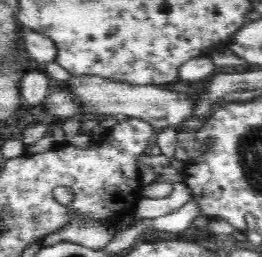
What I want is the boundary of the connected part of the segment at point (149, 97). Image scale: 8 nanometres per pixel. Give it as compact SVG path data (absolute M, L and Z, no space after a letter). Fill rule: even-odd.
M80 75L72 76L69 86L77 94L83 113L136 117L159 130L167 125L177 126L183 123L195 109L195 101L189 99L186 93L179 93L153 84L131 85L101 76Z

